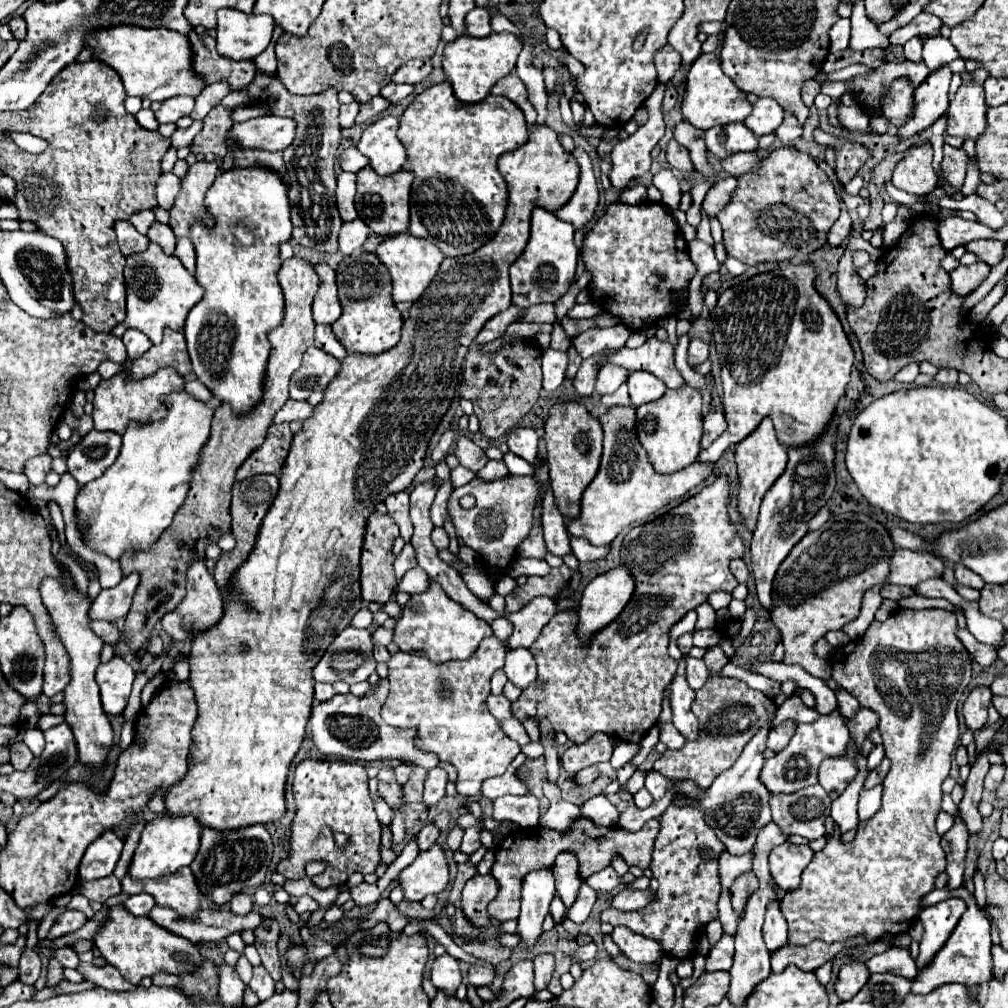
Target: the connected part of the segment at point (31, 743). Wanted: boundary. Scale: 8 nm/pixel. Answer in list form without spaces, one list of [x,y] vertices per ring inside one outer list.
[[[27,728],[25,734],[23,734],[23,742],[29,746],[29,750],[39,756],[43,746],[45,746],[45,740],[43,740],[43,732],[37,730],[37,728]]]

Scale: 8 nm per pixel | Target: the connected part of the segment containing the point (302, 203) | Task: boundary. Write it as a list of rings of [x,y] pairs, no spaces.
[[[257,70],[253,84],[241,90],[249,96],[257,96],[257,104],[267,104],[273,98],[273,116],[285,116],[297,120],[295,140],[289,148],[283,150],[285,168],[289,176],[291,188],[291,222],[293,222],[293,238],[309,248],[317,248],[319,252],[337,252],[337,234],[343,224],[335,206],[335,152],[341,144],[341,126],[337,124],[339,116],[339,100],[333,88],[327,88],[321,94],[313,96],[295,96],[291,94],[279,80],[277,74],[265,74]]]

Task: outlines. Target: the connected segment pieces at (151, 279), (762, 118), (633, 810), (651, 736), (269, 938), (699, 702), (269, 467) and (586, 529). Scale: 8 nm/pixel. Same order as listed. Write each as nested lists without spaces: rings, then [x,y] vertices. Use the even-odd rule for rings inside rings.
[[[149,242],[145,252],[135,252],[125,264],[125,286],[127,286],[127,312],[125,320],[113,328],[115,336],[121,336],[127,328],[141,330],[153,344],[161,342],[163,328],[183,330],[187,312],[203,298],[203,288],[195,276],[185,270],[177,256],[165,256],[159,244]]]
[[[761,98],[753,106],[753,118],[745,120],[745,126],[759,138],[763,134],[773,134],[783,122],[783,108],[771,100],[771,98]]]
[[[665,794],[659,802],[653,802],[649,808],[645,808],[645,810],[639,810],[637,806],[631,806],[631,808],[627,808],[625,812],[621,812],[621,816],[619,816],[619,826],[621,828],[625,828],[625,830],[629,830],[629,832],[637,832],[647,820],[651,820],[651,818],[655,818],[655,816],[659,816],[661,812],[665,812],[665,808],[667,808],[667,804],[671,802],[671,798],[673,798],[673,794]]]
[[[654,726],[640,742],[639,753],[631,760],[631,763],[637,769],[637,763],[642,763],[649,755],[649,753],[655,748],[659,741],[659,729],[658,726]]]
[[[273,918],[265,920],[265,924],[261,924],[255,930],[255,948],[259,950],[261,964],[275,982],[281,980],[281,960],[279,960],[277,940],[279,940],[279,926]]]
[[[719,644],[707,648],[703,660],[713,674],[705,682],[705,686],[701,690],[697,690],[697,698],[691,708],[701,724],[699,740],[687,742],[681,750],[667,750],[653,764],[653,770],[661,772],[663,776],[667,776],[671,780],[689,778],[689,780],[695,780],[699,786],[709,788],[709,784],[721,772],[725,772],[727,768],[731,768],[735,764],[735,760],[743,752],[745,744],[757,734],[757,728],[761,728],[761,724],[765,724],[777,708],[775,708],[775,702],[771,702],[761,690],[753,690],[737,678],[719,676],[719,670],[725,666],[725,652]]]
[[[287,422],[271,424],[263,446],[253,450],[251,456],[239,466],[235,480],[241,482],[241,480],[257,476],[257,474],[275,474],[275,476],[279,476],[281,468],[285,464],[291,440],[293,440],[293,434],[291,434]]]
[[[613,406],[609,412],[599,416],[599,422],[605,432],[601,466],[595,480],[583,492],[581,516],[577,520],[569,520],[567,530],[571,536],[583,536],[595,546],[607,546],[619,532],[657,512],[671,500],[681,498],[687,490],[703,482],[715,464],[697,460],[681,472],[661,476],[655,472],[653,464],[649,464],[649,456],[637,440],[637,410],[633,406]]]

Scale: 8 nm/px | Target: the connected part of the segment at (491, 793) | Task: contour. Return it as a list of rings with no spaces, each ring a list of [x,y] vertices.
[[[519,753],[503,776],[495,776],[493,780],[485,780],[482,783],[481,795],[495,800],[501,796],[505,796],[505,794],[527,794],[529,792],[527,786],[513,772],[513,763],[524,763],[526,759],[523,753]]]

